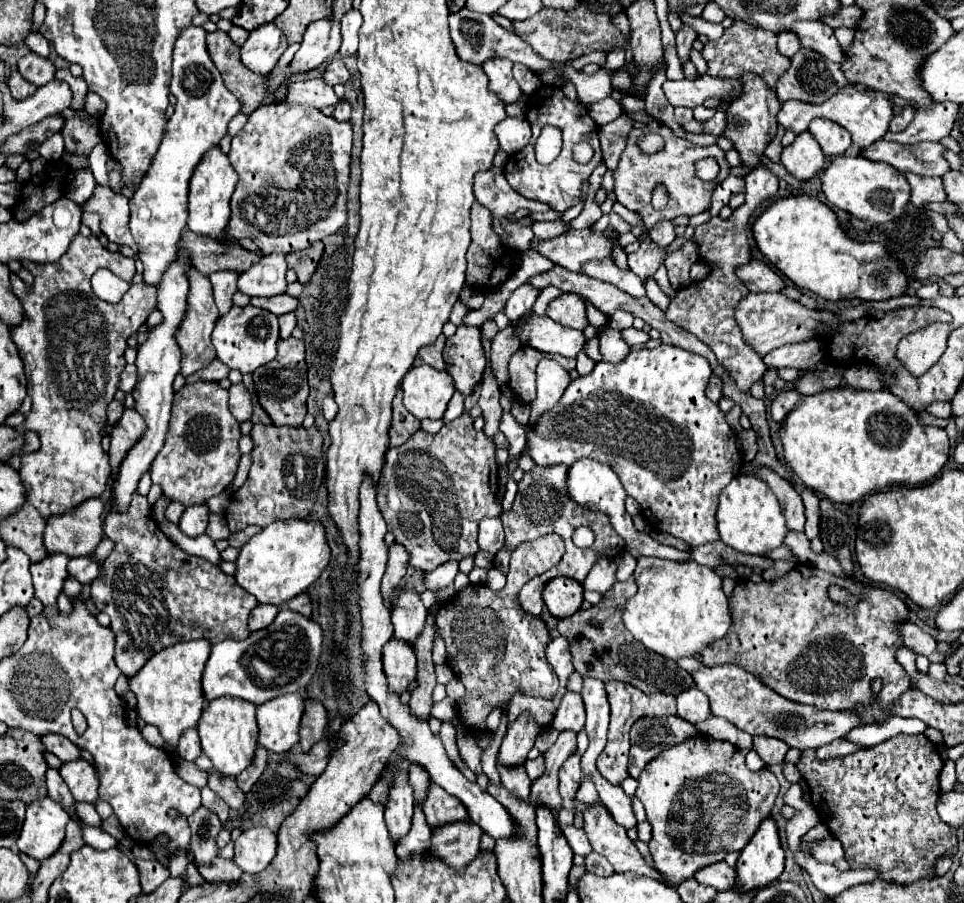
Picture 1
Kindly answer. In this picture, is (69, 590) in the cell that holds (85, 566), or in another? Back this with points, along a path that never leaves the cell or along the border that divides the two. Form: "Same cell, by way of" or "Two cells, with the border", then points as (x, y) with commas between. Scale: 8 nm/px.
Two cells, with the border (70, 576), (74, 577), (75, 579), (77, 579), (77, 581), (80, 581), (84, 585)

